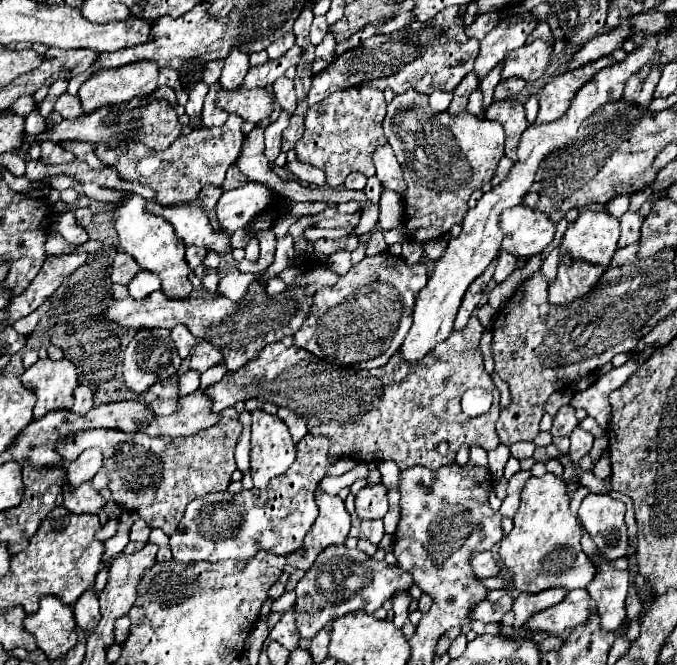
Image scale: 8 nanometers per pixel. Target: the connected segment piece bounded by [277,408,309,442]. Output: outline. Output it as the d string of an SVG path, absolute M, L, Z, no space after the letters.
M279 408L277 416L289 426L291 436L293 436L295 442L299 442L299 440L309 432L309 430L307 430L307 422L305 422L305 418L297 416L293 410L289 410L289 408Z

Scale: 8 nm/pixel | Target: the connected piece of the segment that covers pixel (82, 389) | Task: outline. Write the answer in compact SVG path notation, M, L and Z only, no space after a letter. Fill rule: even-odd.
M79 384L73 394L75 394L75 404L73 404L71 410L75 414L87 414L93 408L93 392L87 386Z

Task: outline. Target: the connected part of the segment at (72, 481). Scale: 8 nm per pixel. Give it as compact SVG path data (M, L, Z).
M99 448L85 450L77 460L73 460L67 466L67 482L69 482L69 486L77 488L83 482L89 482L97 474L101 464L103 464L103 454L101 454Z

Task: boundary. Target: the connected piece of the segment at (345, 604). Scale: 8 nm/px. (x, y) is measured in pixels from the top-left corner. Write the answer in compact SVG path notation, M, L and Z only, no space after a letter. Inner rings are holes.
M345 544L325 548L311 570L297 584L297 602L293 612L297 616L297 630L301 638L313 638L329 622L357 610L373 614L383 606L385 600L393 596L395 590L407 590L413 584L413 578L399 570L397 566L387 566L385 562L375 562L373 558L363 556L359 550L349 550Z

